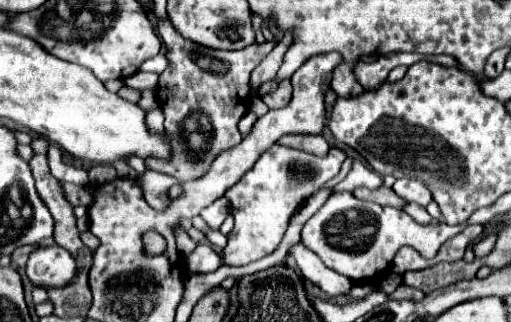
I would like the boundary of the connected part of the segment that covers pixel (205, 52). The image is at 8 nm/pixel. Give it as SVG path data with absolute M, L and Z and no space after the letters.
M159 19L157 25L167 47L169 67L159 75L155 95L165 115L165 135L171 157L147 157L145 165L151 171L175 177L179 183L189 183L203 177L221 151L241 143L243 137L237 123L249 109L249 75L275 43L253 43L241 51L221 51L185 39L175 31L169 19Z

